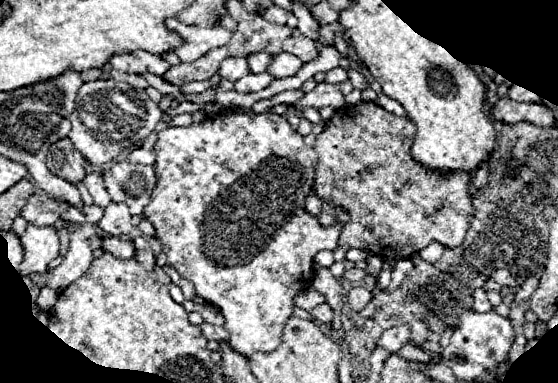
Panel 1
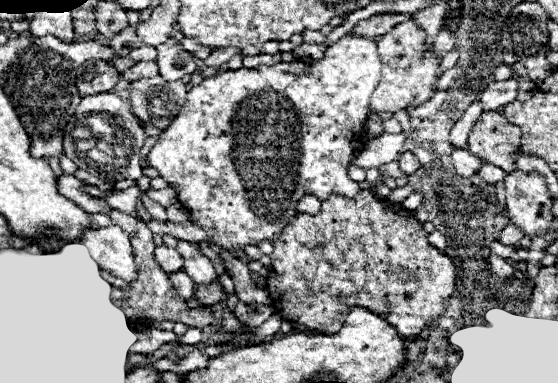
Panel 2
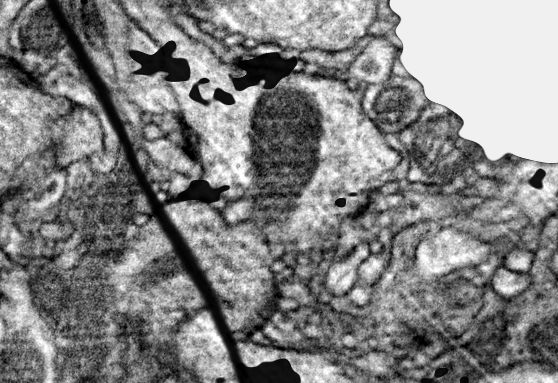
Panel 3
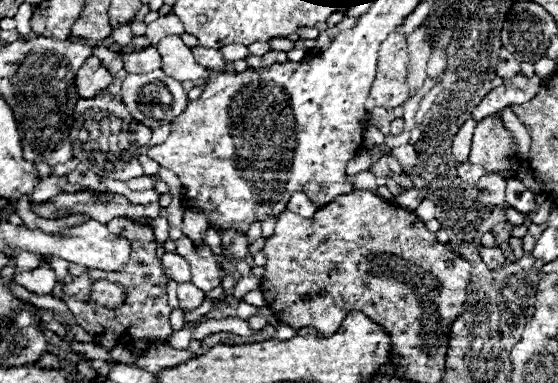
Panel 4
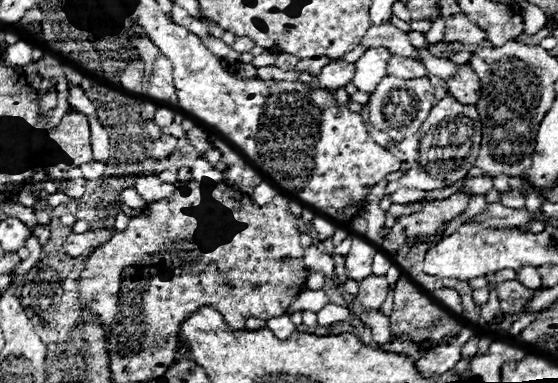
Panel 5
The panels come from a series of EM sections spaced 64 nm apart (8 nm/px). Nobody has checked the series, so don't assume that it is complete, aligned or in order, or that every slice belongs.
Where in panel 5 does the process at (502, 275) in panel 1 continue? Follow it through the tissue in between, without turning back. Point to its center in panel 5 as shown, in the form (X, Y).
(75, 246)

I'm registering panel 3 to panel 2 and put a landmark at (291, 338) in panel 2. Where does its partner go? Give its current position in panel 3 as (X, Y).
(252, 344)

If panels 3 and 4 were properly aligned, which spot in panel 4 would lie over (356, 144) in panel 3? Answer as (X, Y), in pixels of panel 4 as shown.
(191, 140)

